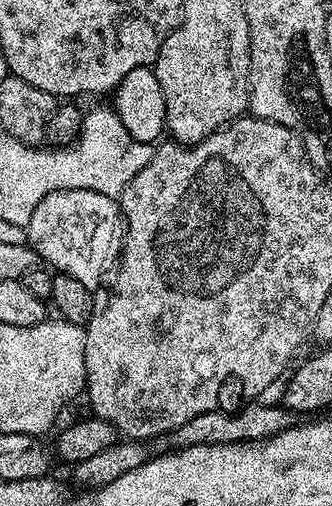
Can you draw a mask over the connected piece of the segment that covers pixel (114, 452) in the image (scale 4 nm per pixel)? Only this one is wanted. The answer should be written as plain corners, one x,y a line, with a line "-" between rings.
249,404
237,412
223,412
218,408
213,411
206,411
196,418
191,418
185,422
184,426
179,426
172,432
162,432
161,435
154,436
148,442
140,440
119,440
113,447
101,450
100,454
93,454
85,462
81,462
74,467
73,472
85,488
96,488
108,484
114,478
119,478
129,470
136,469
145,461
149,460
151,454
172,448
188,448
193,445
203,444
234,444
243,440
262,440
268,436
274,436
285,429
292,428
300,423
300,413
284,408
282,405
267,406
265,404

